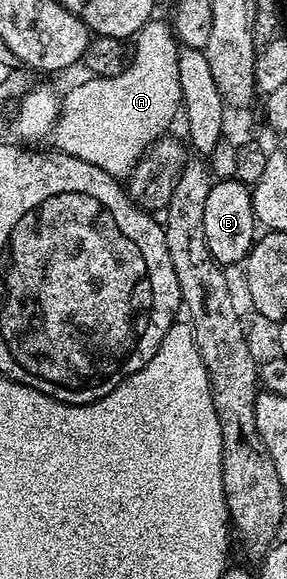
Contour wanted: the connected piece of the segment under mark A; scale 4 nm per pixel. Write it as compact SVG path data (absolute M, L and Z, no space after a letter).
M149 19L134 38L134 52L128 69L117 77L92 77L81 85L76 85L68 94L63 94L60 115L54 126L55 148L62 153L94 163L117 179L124 179L137 168L138 162L145 156L146 150L161 136L168 120L182 105L179 75L176 67L177 54L173 34L167 24L157 19Z

